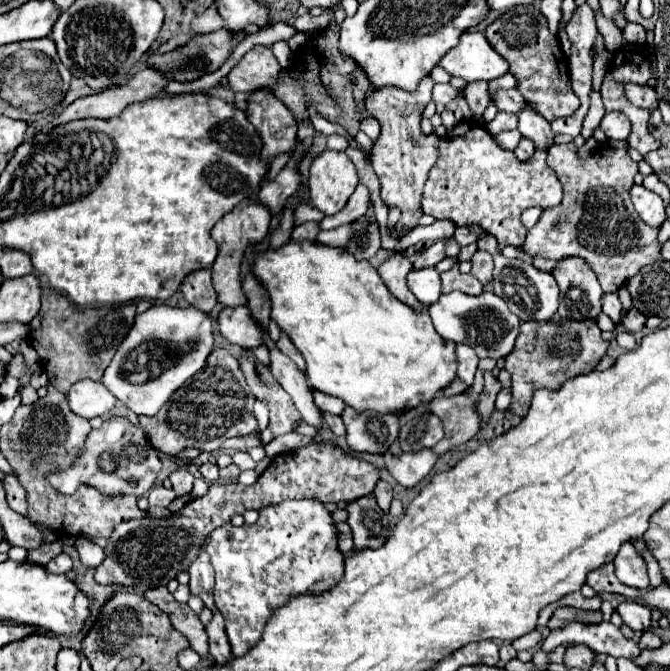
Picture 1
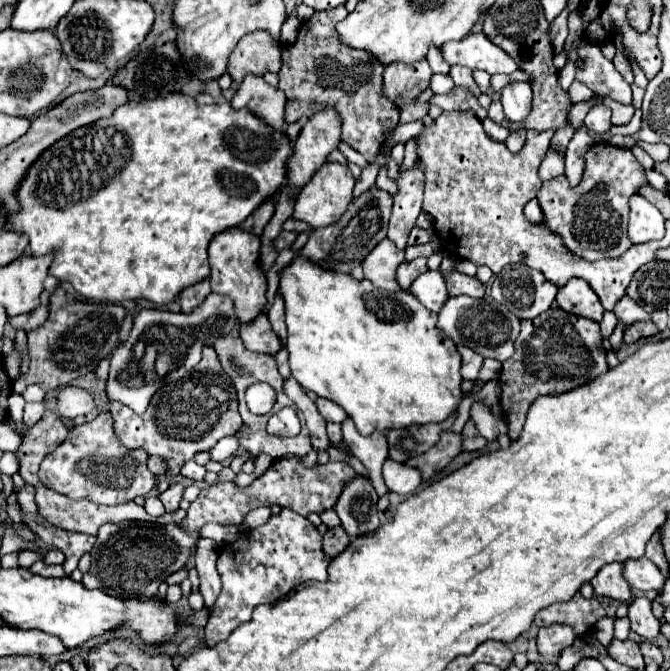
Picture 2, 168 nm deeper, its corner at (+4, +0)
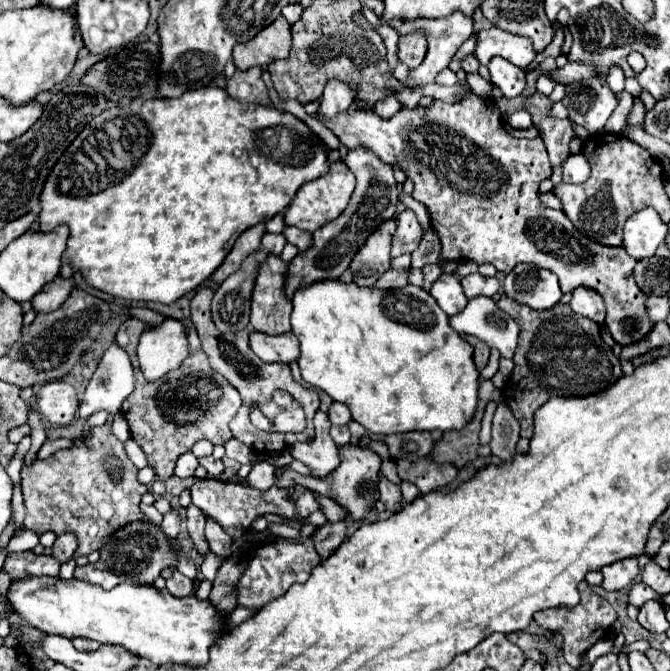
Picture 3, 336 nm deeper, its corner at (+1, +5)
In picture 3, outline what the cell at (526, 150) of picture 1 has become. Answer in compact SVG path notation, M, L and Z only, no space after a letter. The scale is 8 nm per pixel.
M521 110L521 112L515 112L508 117L508 122L515 129L525 130L525 128L531 128L533 126L533 122L531 122L531 116L529 116L529 112L525 112L525 110Z

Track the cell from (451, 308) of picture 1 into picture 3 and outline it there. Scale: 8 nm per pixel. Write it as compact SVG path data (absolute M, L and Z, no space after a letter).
M471 298L459 314L449 318L449 324L455 332L471 334L483 340L489 348L497 348L503 358L513 358L519 326L499 308L495 298Z

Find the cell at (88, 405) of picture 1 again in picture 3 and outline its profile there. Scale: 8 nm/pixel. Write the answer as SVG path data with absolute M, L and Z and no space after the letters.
M65 380L47 382L37 390L37 410L53 426L67 426L79 408L77 392Z

